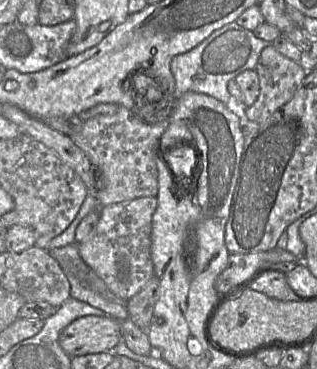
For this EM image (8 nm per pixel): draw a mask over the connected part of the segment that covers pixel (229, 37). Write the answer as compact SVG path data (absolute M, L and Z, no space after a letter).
M232 22L214 31L209 37L190 51L175 56L170 63L170 69L175 79L174 100L179 99L188 91L203 93L226 104L233 111L243 115L243 104L239 104L230 95L227 85L237 75L246 70L255 70L260 54L271 42L257 38L237 22Z

